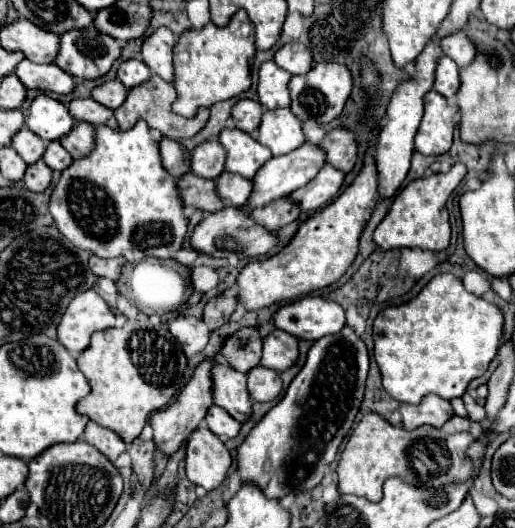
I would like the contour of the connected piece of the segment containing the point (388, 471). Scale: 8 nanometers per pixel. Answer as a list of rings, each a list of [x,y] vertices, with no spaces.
[[[366,413],[352,431],[340,461],[338,461],[338,489],[342,495],[352,493],[370,501],[382,499],[382,483],[388,477],[402,477],[414,487],[440,487],[452,481],[466,481],[472,475],[472,461],[466,457],[466,449],[476,439],[470,433],[448,435],[442,429],[418,427],[406,431],[390,425],[376,413]]]

